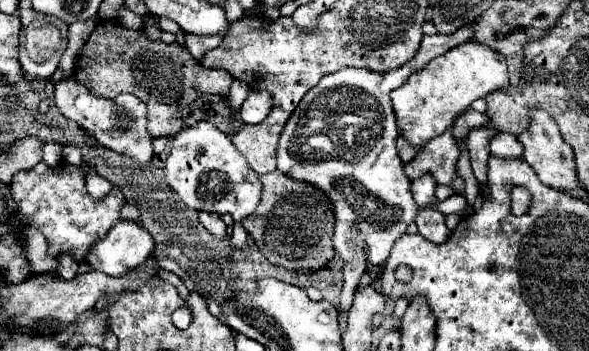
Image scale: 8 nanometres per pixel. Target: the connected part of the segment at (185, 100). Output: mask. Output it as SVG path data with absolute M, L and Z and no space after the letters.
M106 19L96 25L96 31L82 47L74 79L82 83L90 93L98 97L116 97L120 93L132 93L148 107L148 133L150 137L172 137L182 129L180 111L204 93L228 95L230 73L222 69L208 69L196 61L178 43L166 45L162 41L152 43L142 33L130 31L116 19Z

